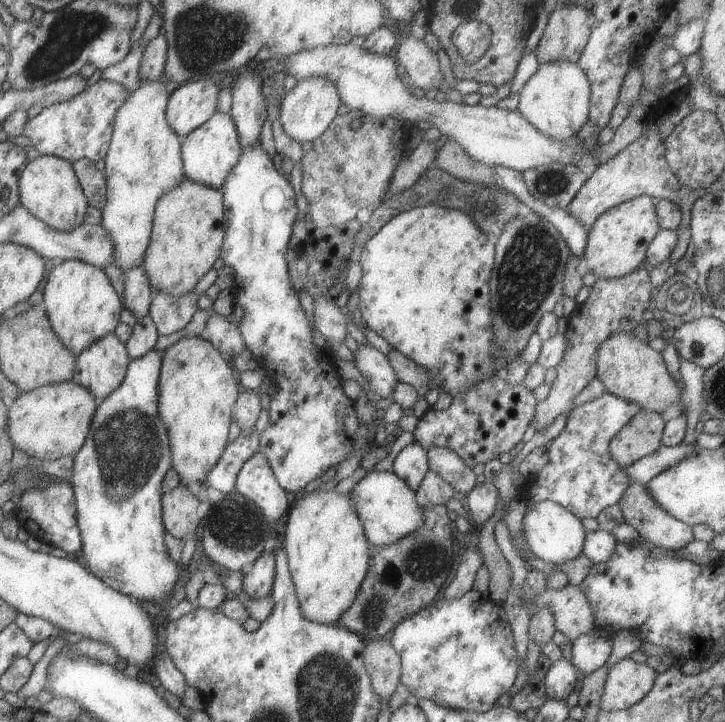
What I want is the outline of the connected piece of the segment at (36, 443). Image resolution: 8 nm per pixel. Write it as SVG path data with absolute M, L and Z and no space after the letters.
M71 380L21 392L8 402L8 438L13 448L21 450L29 458L55 460L74 456L84 444L94 410L93 394Z

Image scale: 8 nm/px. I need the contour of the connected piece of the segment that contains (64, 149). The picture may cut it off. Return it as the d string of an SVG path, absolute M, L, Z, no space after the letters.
M97 80L72 100L41 108L35 117L29 117L25 122L21 135L29 140L39 155L54 155L71 164L85 158L94 164L106 156L115 112L127 94L128 91L115 82Z

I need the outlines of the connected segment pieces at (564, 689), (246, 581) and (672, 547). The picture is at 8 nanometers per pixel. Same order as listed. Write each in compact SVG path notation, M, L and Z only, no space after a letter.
M565 653L562 658L555 660L546 671L544 677L545 695L549 699L565 700L569 696L575 682L575 668Z
M274 549L263 550L251 564L249 572L243 575L243 594L251 599L261 599L271 595L274 563Z
M631 481L628 488L623 492L623 497L617 504L623 513L626 524L629 524L641 539L644 539L653 547L675 552L694 540L692 538L691 527L677 521L667 512L664 512L653 501L651 494L642 483Z

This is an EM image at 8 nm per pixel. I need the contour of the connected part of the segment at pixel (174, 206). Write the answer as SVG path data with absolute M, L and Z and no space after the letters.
M184 176L175 187L165 191L155 202L150 242L142 258L141 266L150 287L170 296L183 295L192 291L195 284L218 259L224 236L224 226L224 209L219 189L198 184Z

